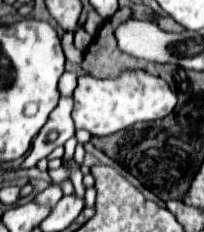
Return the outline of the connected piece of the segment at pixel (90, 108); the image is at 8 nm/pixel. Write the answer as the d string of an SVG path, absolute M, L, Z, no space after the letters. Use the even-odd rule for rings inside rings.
M124 71L118 79L98 79L80 75L74 91L72 119L76 129L86 129L96 137L106 137L129 129L138 122L156 121L168 116L178 103L178 95L170 85L146 71Z

